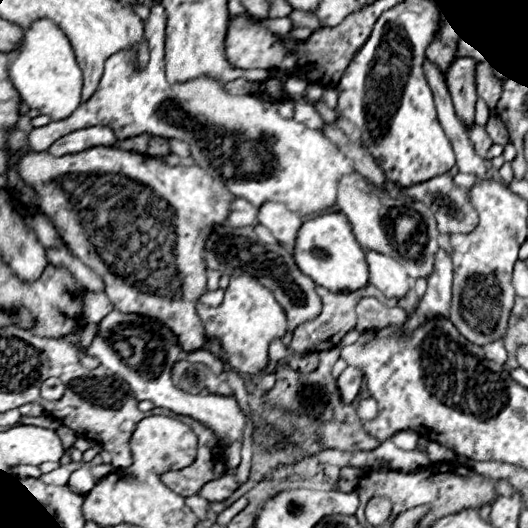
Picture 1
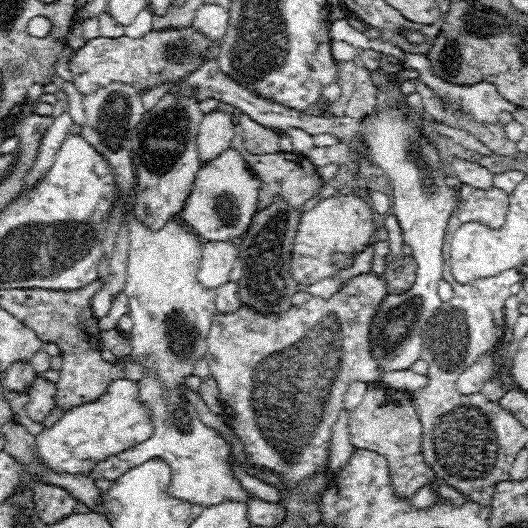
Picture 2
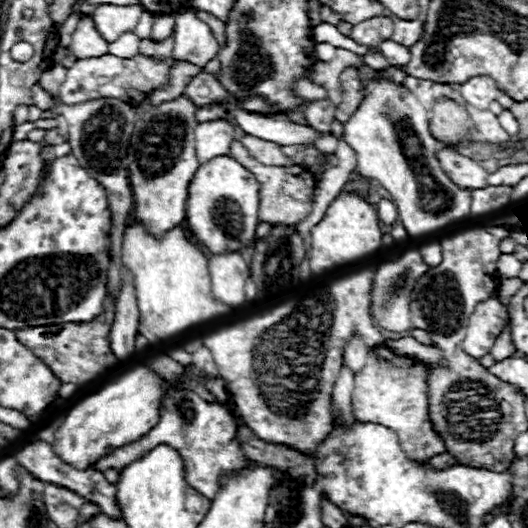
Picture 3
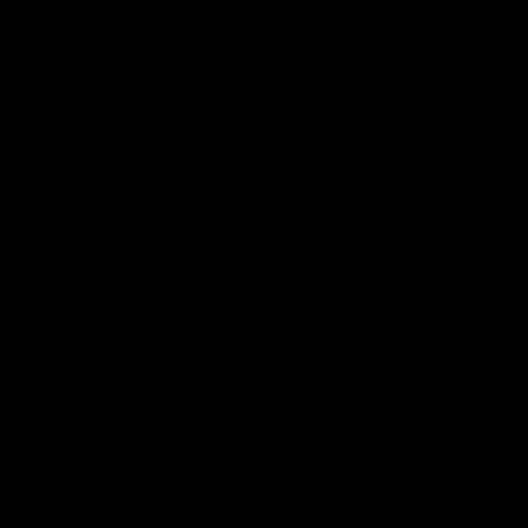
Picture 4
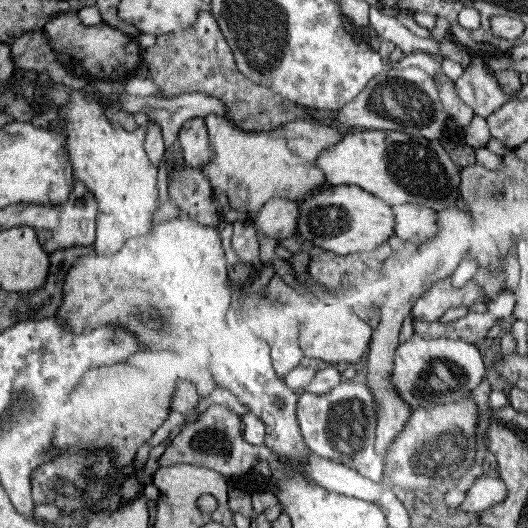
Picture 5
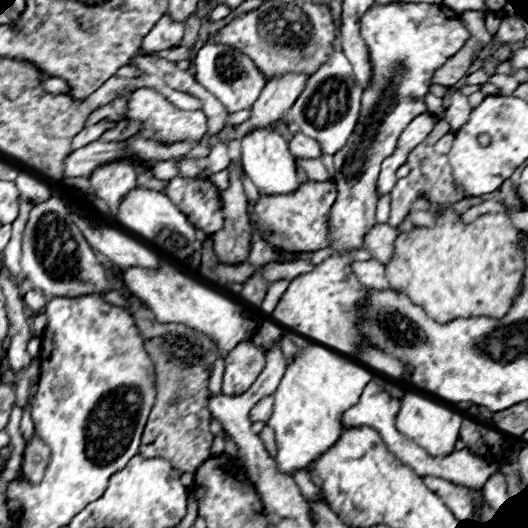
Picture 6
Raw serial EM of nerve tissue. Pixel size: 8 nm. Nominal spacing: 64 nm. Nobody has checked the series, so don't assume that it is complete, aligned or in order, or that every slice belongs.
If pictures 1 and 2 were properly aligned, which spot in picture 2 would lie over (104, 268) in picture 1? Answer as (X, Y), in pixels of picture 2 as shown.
(337, 399)

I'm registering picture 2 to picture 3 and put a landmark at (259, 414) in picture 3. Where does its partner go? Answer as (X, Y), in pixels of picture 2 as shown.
(256, 434)

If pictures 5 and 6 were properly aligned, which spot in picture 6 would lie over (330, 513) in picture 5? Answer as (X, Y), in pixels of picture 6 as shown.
(396, 54)

